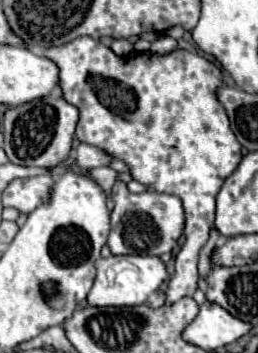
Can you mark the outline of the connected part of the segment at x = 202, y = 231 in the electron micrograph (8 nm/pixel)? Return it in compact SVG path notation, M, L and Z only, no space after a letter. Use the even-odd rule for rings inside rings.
M80 36L60 48L48 48L46 58L50 58L60 70L62 96L80 110L80 120L76 126L78 140L94 144L118 160L124 160L132 170L132 178L148 184L150 190L172 194L182 200L186 210L186 242L176 256L176 274L168 280L166 304L192 296L198 280L198 252L206 244L208 232L214 224L216 194L242 160L242 146L230 130L224 106L220 100L216 100L216 88L222 84L220 70L204 56L186 50L176 50L168 56L140 52L120 58L104 44L95 44L90 36Z

